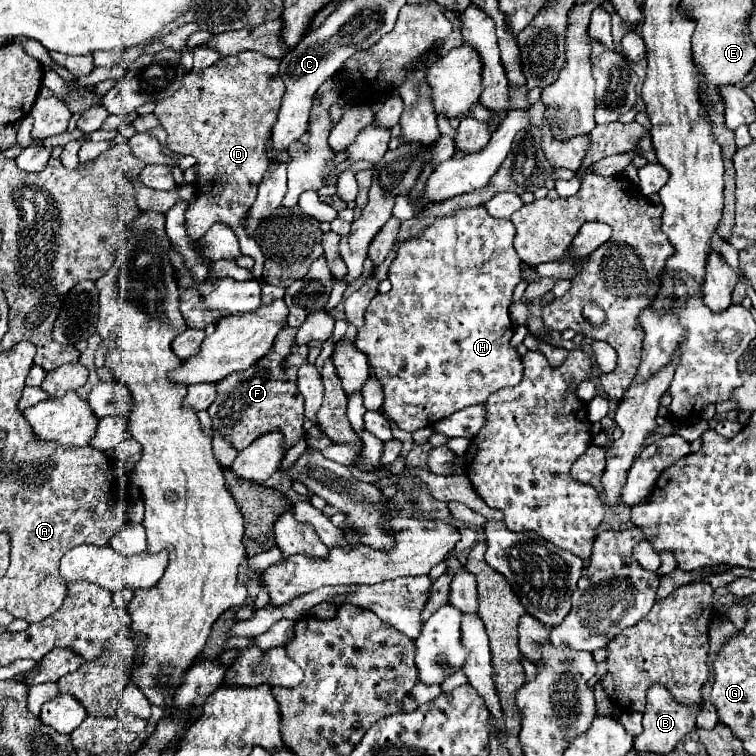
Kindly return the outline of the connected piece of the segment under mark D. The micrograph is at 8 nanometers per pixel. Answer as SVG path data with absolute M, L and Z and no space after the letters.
M242 52L234 56L224 56L220 58L214 66L200 70L198 74L190 72L182 80L182 88L176 90L170 98L162 98L162 102L156 102L154 116L160 120L162 128L168 132L168 146L174 152L180 152L184 156L194 156L198 160L198 194L196 200L190 202L186 210L186 230L192 240L200 240L212 224L224 222L228 224L238 240L240 240L240 250L244 256L254 258L254 268L252 274L256 280L262 282L262 266L264 266L264 256L250 236L246 236L246 228L242 226L244 214L250 210L256 198L258 184L262 182L264 172L270 166L270 160L266 156L266 140L272 134L272 126L276 122L280 102L284 96L284 82L278 74L278 64L280 60L268 58L258 52Z

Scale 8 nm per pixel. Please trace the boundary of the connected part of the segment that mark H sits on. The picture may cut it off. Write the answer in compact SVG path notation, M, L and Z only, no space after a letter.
M476 206L476 208L464 208L464 210L458 210L446 218L440 218L436 220L420 238L412 238L408 242L404 242L394 258L394 262L390 264L390 270L388 270L388 280L392 284L390 292L386 294L380 294L380 296L374 296L370 306L366 308L366 314L364 314L364 328L358 330L356 334L356 348L362 350L366 356L368 356L368 362L370 362L370 370L372 370L372 376L378 378L378 382L382 384L382 390L384 390L384 404L382 404L382 412L402 430L406 432L414 432L414 430L420 430L420 428L426 428L426 426L432 426L436 424L438 420L466 408L466 406L474 406L474 404L484 404L486 398L500 390L500 388L508 388L508 386L514 386L522 380L522 362L520 362L520 356L518 352L510 346L510 338L514 334L514 324L510 320L510 312L508 312L508 306L512 302L512 292L516 288L516 284L522 280L522 260L518 258L514 246L512 246L512 240L514 240L514 224L510 220L496 220L492 218L484 206Z

